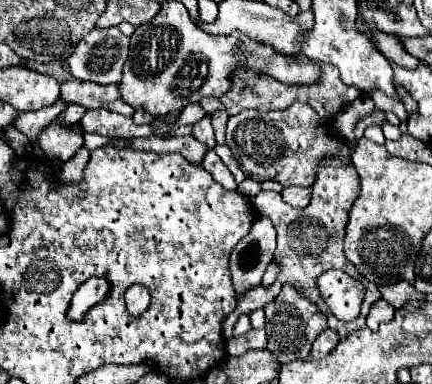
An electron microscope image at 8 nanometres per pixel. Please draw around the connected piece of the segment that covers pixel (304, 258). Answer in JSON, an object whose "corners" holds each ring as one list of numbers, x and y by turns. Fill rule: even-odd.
{"corners":[[336,156,336,158,328,158,328,160,320,162,320,174,316,174,316,180,312,184,310,206,306,206,302,210,286,206,278,192,260,192,252,200,256,204,256,210,260,212,260,216,268,216,272,220,276,232,278,232,278,248,276,248,274,262,280,266,280,274,278,274,276,280,280,284,296,286,296,292,300,292,300,296,304,296,306,300,312,300,312,304,320,306,320,312,324,312,326,318,328,318,328,328,336,330,340,334,340,340,344,340,350,332,364,328,366,326,366,314,368,314,370,306,376,304,382,298,380,288,374,286,372,282,368,282,357,272,356,268,352,268,352,264,344,258,344,252,342,252,348,214,350,214,350,208,352,208,358,194,360,194,358,172,354,170,352,162,342,162],[330,268,344,270,364,284,364,288,366,288,366,298,364,298,364,304,362,304,362,312,352,322,340,322,338,318,334,318,328,312,328,306,318,296,316,278,320,276,320,272,326,272]]}

